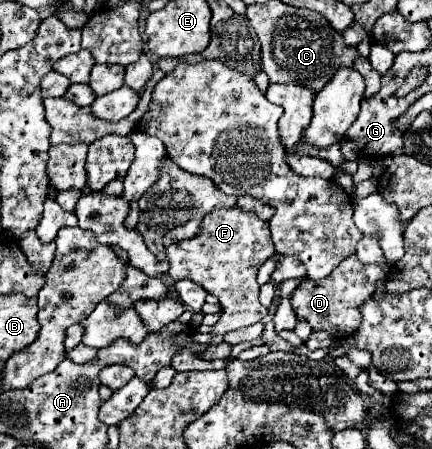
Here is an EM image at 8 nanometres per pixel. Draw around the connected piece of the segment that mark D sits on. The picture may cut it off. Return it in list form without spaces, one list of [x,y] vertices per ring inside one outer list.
[[[342,260],[326,280],[302,282],[290,296],[290,304],[298,320],[304,320],[312,330],[330,332],[332,338],[348,338],[360,324],[358,306],[376,290],[378,280],[386,280],[390,268],[386,264],[364,264],[360,260]]]

